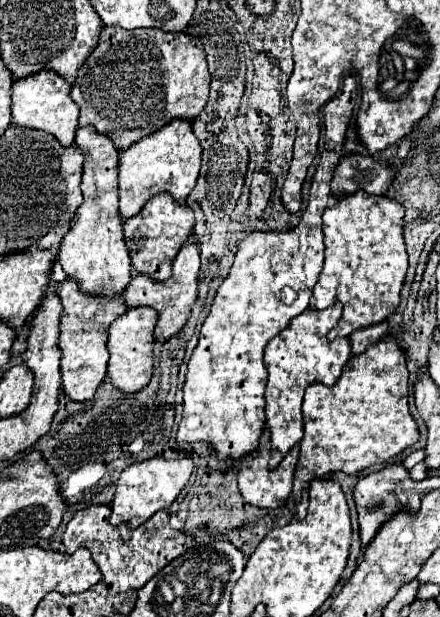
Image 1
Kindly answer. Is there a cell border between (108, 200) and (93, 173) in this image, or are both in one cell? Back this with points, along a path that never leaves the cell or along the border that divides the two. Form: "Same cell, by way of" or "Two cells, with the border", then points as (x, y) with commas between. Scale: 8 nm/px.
Same cell, by way of (100, 190)

